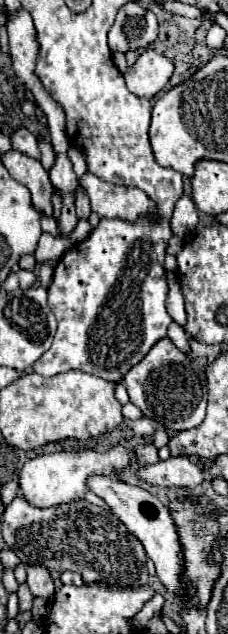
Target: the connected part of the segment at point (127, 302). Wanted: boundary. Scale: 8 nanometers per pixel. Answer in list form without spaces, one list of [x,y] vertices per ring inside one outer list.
[[[102,219],[98,227],[84,239],[70,247],[54,267],[54,279],[48,287],[48,307],[58,319],[58,331],[52,347],[32,365],[32,369],[44,377],[64,373],[68,369],[80,369],[106,381],[120,381],[150,347],[166,337],[166,329],[172,317],[166,313],[164,301],[168,285],[164,281],[164,255],[166,243],[172,237],[170,221],[162,223],[126,223],[120,219]]]

